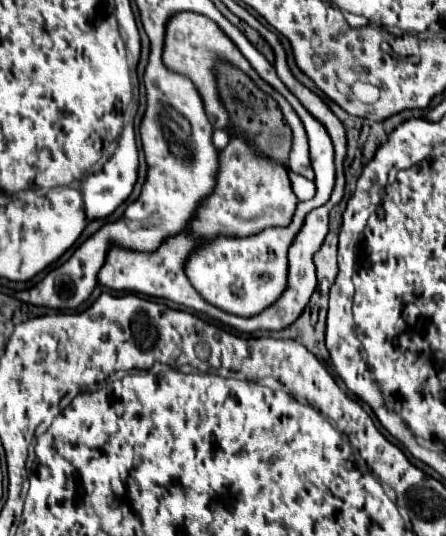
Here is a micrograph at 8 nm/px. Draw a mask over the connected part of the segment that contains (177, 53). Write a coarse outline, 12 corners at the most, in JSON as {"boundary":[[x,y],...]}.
{"boundary":[[175,14],[165,66],[193,80],[213,126],[233,122],[219,98],[217,58],[245,72],[245,58],[201,14]]}

